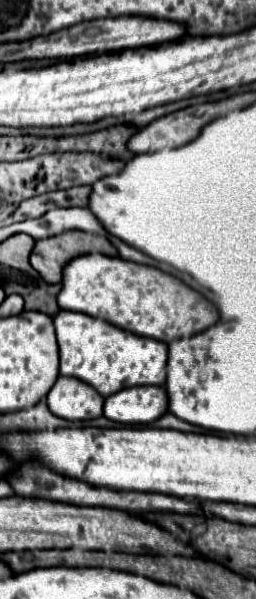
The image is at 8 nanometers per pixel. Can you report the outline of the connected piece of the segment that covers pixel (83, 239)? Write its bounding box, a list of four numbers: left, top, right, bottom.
[30,230,118,284]

